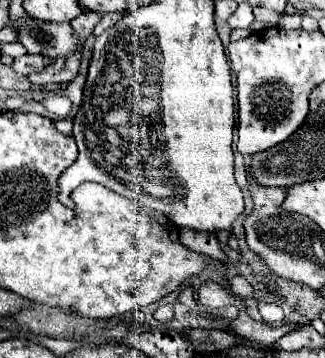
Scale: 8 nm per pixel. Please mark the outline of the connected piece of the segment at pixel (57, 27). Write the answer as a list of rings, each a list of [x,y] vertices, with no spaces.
[[[26,16],[24,20],[18,20],[16,30],[18,30],[18,42],[24,44],[30,54],[44,54],[52,60],[68,56],[80,46],[78,38],[72,34],[70,24],[66,22],[50,24]]]

